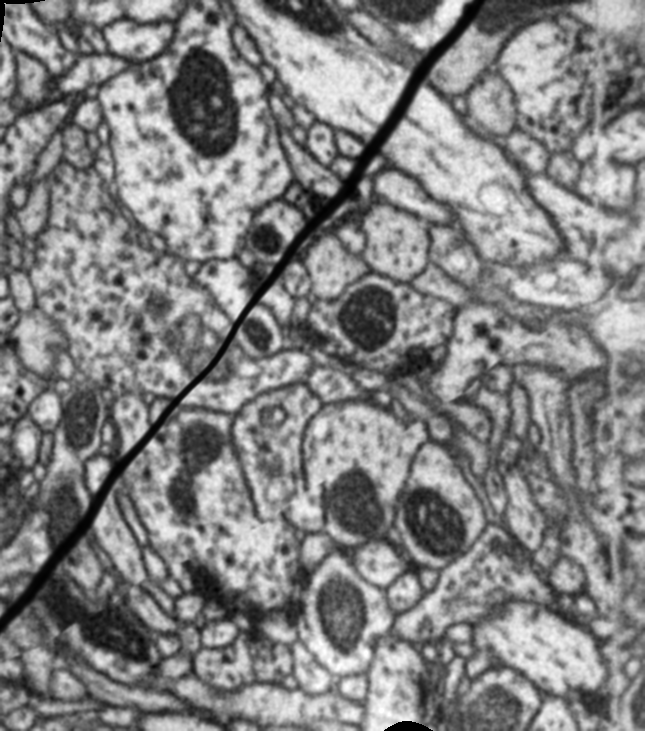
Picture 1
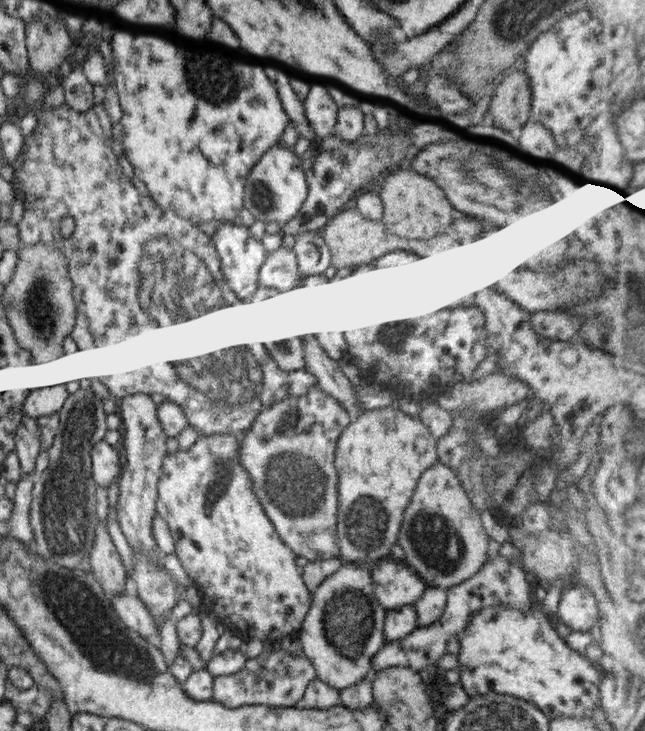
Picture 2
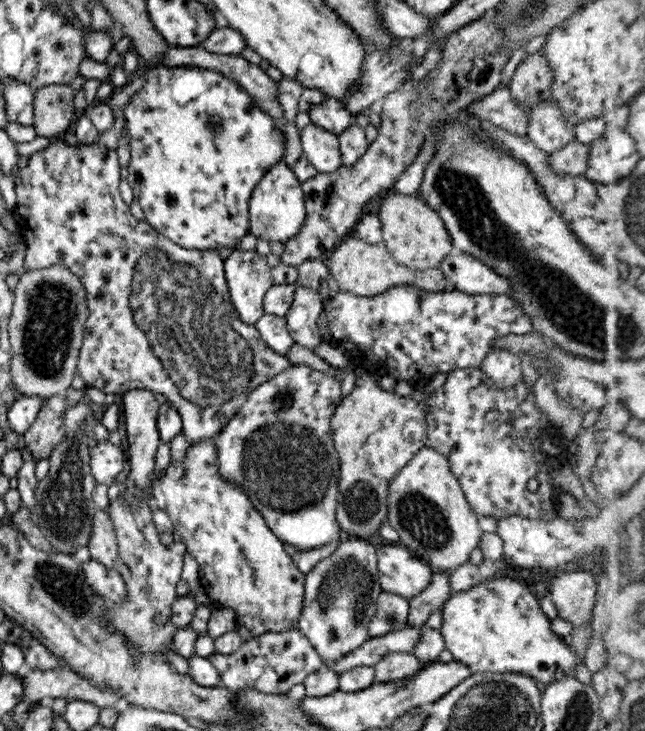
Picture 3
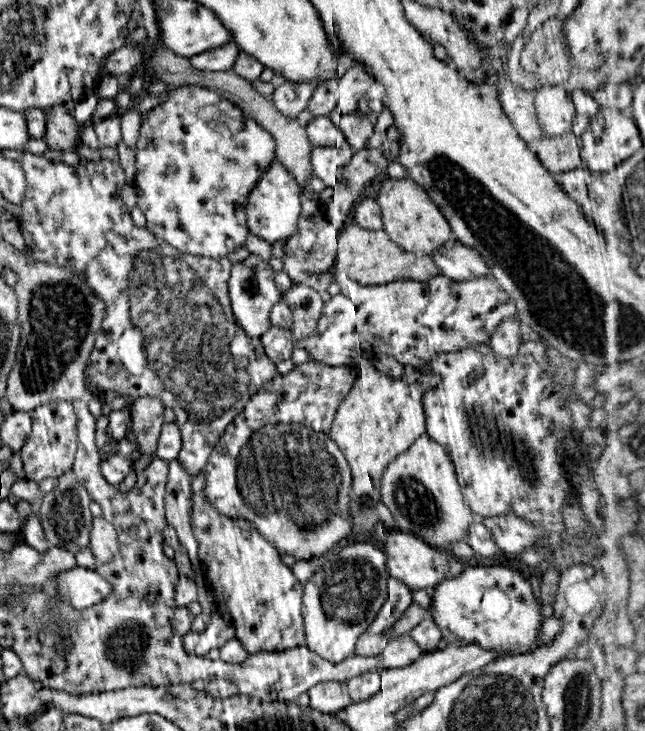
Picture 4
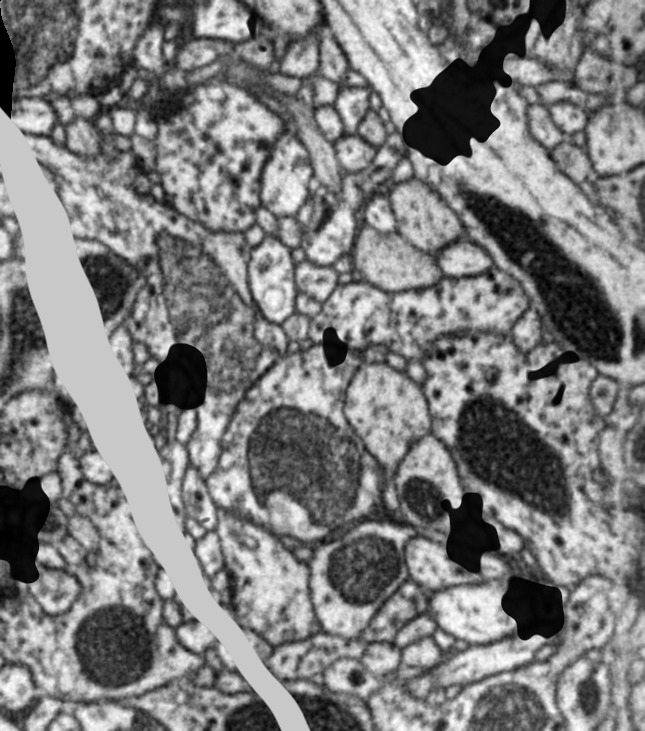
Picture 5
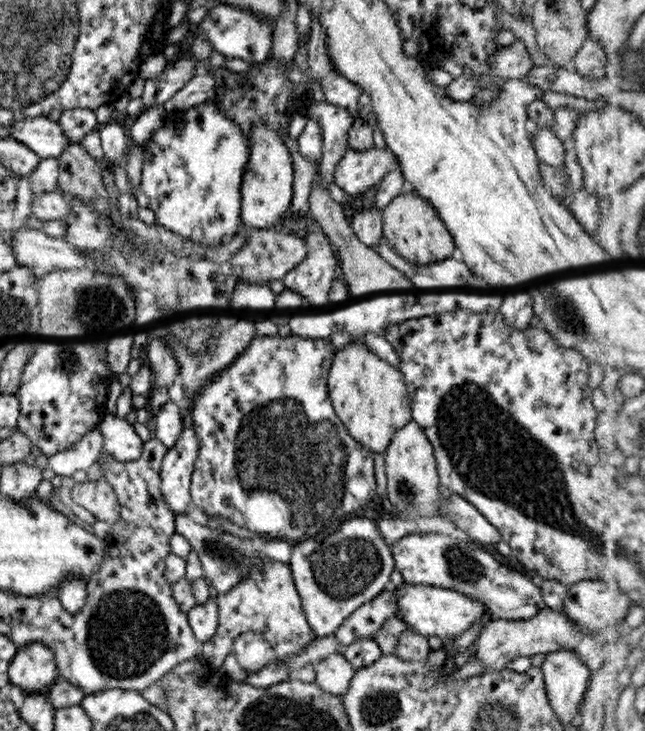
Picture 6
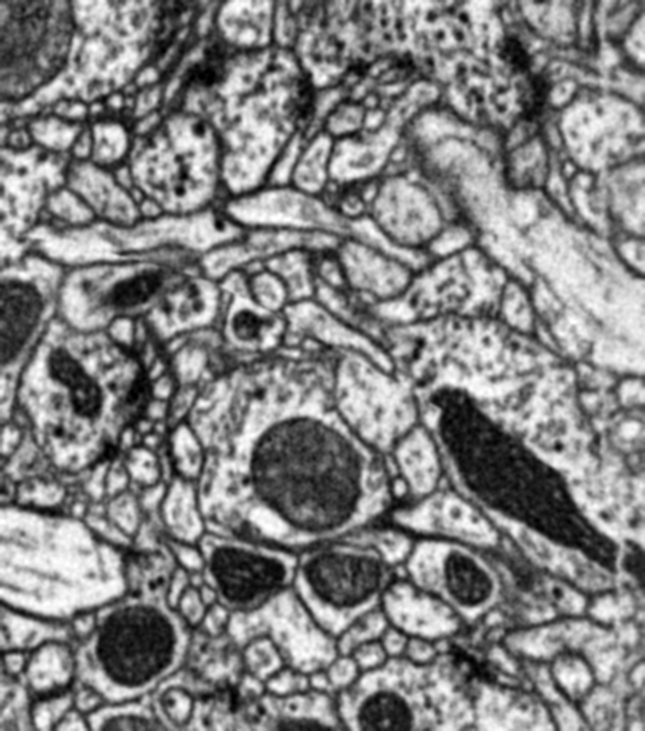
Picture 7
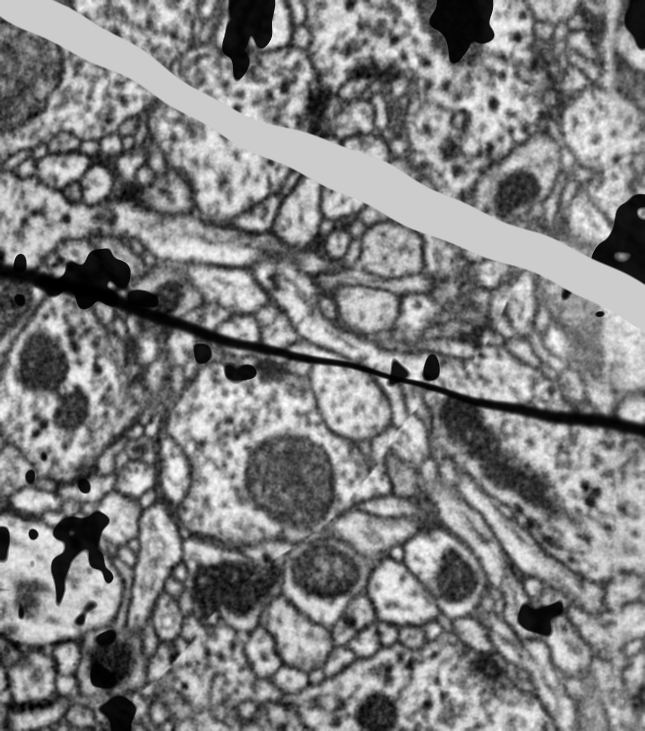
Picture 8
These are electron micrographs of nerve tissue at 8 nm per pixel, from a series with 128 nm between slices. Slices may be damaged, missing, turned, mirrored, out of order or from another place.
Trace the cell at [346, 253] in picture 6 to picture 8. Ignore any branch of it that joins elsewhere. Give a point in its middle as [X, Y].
[369, 308]

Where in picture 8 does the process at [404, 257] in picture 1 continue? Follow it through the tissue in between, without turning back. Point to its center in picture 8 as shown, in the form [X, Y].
[391, 249]

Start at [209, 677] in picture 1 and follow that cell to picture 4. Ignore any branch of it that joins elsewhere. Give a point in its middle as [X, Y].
[129, 641]

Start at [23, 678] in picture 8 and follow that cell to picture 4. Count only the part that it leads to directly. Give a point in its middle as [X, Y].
[19, 697]

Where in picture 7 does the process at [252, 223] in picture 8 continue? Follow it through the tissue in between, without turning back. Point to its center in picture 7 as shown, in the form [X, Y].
[281, 177]

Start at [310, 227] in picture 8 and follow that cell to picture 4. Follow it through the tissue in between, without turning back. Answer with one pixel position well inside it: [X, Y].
[346, 96]

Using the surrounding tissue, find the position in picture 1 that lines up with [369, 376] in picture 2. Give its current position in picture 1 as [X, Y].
[342, 359]

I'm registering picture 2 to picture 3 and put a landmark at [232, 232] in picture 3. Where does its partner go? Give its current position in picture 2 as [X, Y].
[230, 205]

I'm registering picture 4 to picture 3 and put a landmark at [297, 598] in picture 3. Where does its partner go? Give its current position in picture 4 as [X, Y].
[297, 608]

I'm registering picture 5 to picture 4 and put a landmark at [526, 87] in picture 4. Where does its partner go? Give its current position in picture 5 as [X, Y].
[534, 93]

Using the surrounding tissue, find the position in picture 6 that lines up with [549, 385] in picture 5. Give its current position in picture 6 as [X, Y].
[535, 376]

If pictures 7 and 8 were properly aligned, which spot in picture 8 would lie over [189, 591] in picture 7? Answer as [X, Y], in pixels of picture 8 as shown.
[167, 606]

